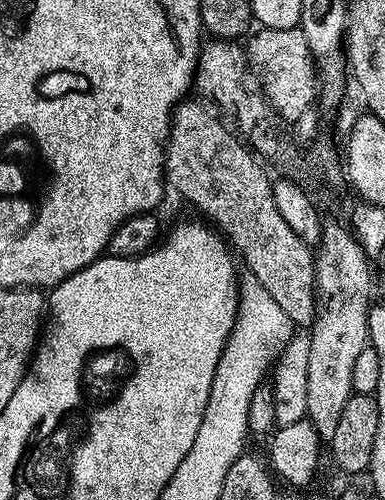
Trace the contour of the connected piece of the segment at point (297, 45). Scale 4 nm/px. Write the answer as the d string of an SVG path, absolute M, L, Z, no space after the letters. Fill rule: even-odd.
M298 27L294 29L265 29L260 28L259 33L250 34L251 42L246 42L245 52L254 76L261 86L261 92L271 103L272 109L280 118L283 117L288 123L294 123L302 114L316 104L315 96L321 93L321 77L315 66L315 58L309 51L309 43L305 43L305 35Z

